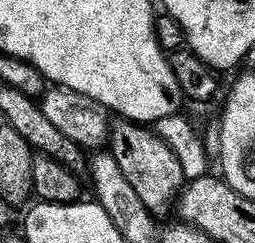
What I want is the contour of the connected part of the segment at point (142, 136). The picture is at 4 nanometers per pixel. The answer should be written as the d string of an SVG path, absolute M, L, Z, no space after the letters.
M124 118L115 122L109 127L109 150L117 165L121 165L121 173L125 173L125 181L133 185L137 197L145 201L152 215L162 217L170 211L172 214L172 200L185 186L185 178L177 154L173 153L170 145L161 136L155 134L150 126L132 123L131 120Z

